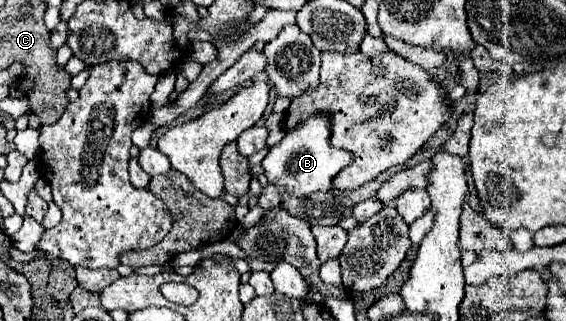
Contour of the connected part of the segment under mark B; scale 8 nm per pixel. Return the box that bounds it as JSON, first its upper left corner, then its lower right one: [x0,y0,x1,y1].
[261,116,351,198]

